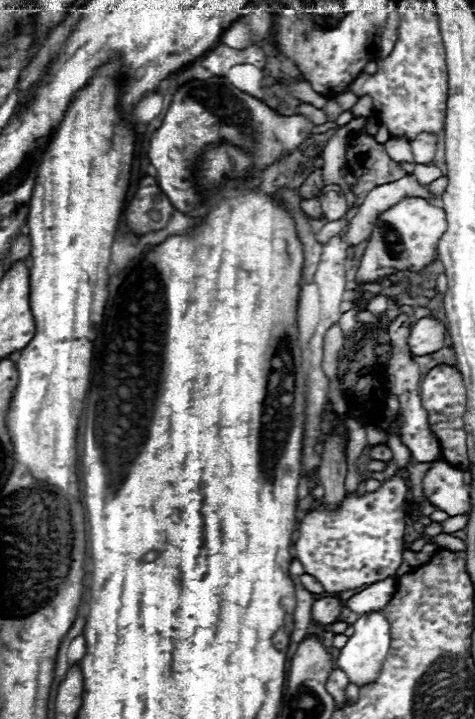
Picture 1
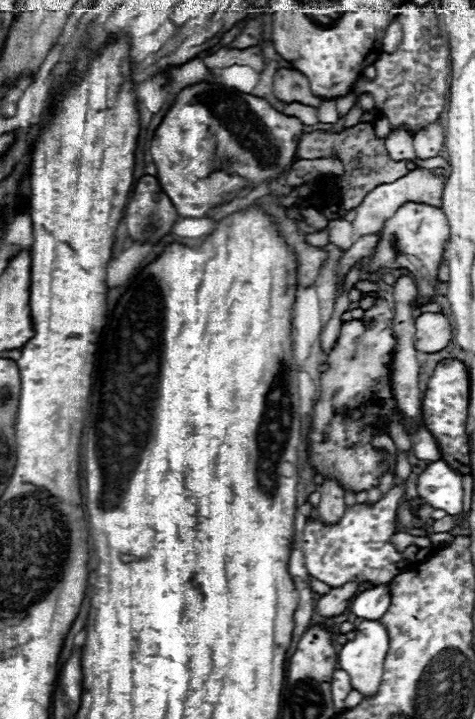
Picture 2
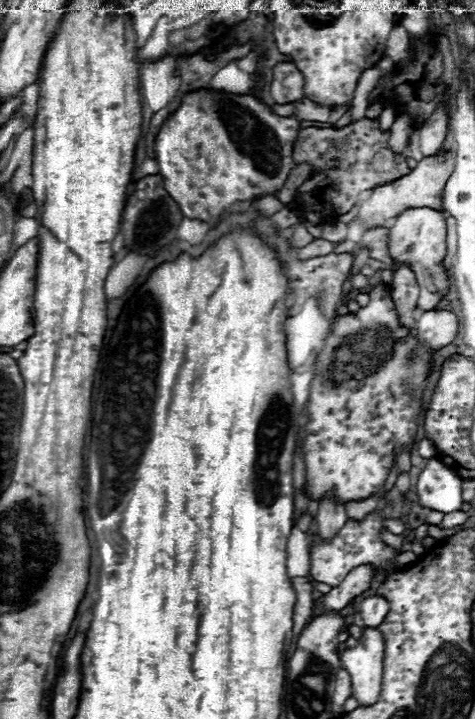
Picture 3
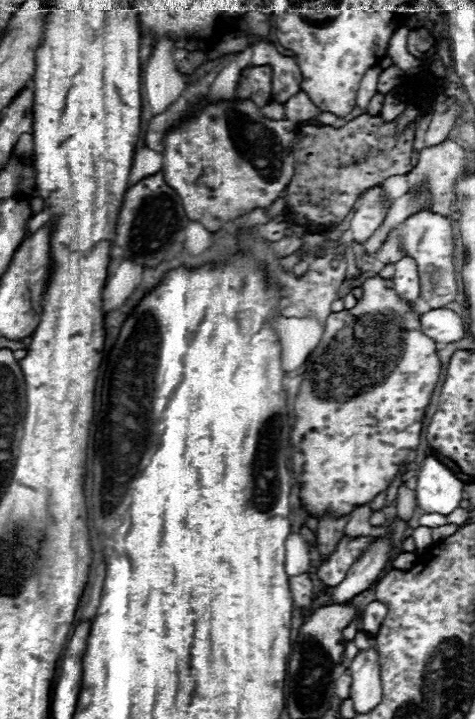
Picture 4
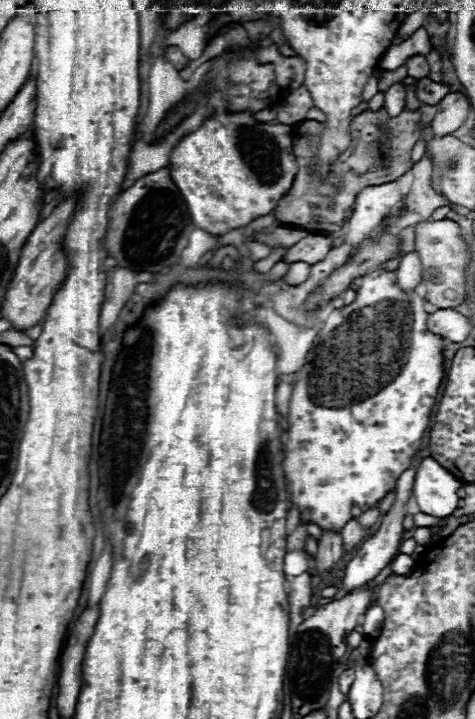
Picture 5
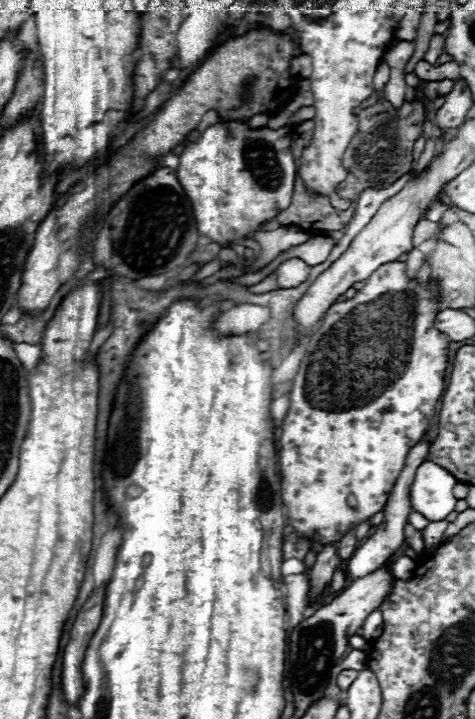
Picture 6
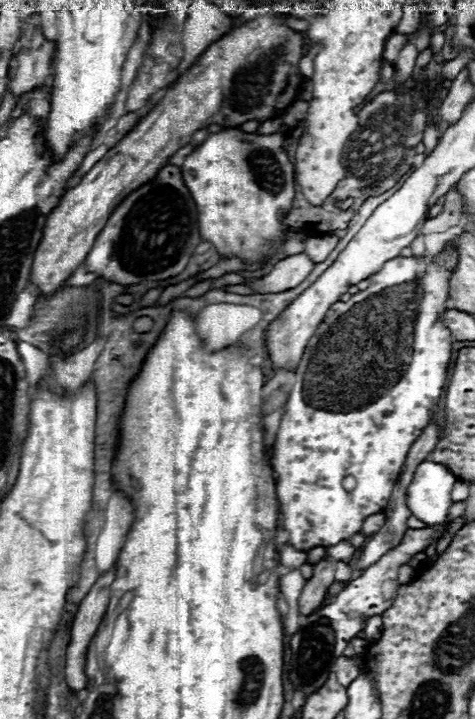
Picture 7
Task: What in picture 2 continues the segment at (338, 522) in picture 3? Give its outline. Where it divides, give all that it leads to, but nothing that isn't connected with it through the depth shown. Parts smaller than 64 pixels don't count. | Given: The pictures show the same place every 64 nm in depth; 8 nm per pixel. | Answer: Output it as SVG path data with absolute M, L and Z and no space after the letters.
M324 480L320 484L320 504L318 504L318 518L324 524L338 524L344 516L346 504L344 504L344 490L334 480Z

